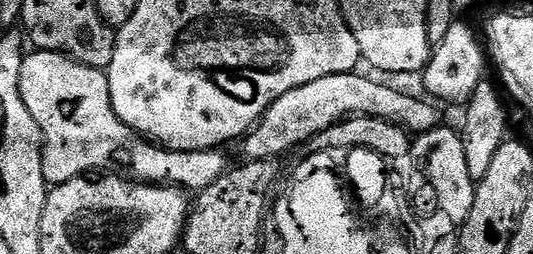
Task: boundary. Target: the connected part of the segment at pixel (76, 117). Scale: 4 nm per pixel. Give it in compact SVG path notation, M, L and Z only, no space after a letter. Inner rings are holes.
M27 52L24 67L20 67L20 95L24 95L24 107L32 111L32 119L36 119L42 128L42 162L47 186L63 185L75 181L77 177L93 174L90 173L93 169L102 169L98 171L117 171L129 180L144 185L169 185L183 191L201 191L212 187L212 183L216 183L227 172L228 164L221 148L174 153L138 136L122 122L120 115L116 115L105 72L82 65L62 53Z

